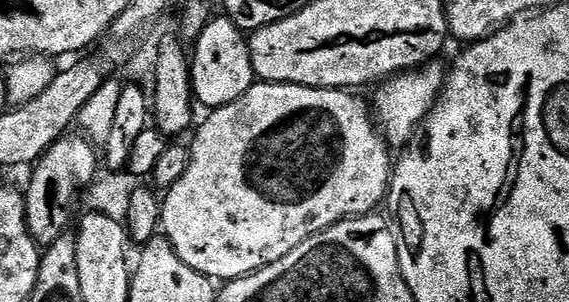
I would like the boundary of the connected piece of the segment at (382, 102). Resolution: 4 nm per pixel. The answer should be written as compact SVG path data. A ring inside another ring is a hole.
M433 61L416 68L415 71L405 71L393 75L391 79L383 80L375 88L377 91L376 107L374 103L374 119L385 140L393 148L400 147L399 149L404 149L411 144L408 142L411 141L412 134L415 131L417 134L421 130L422 124L428 118L428 114L435 107L436 100L440 97L440 91L444 87L445 78L445 64L442 65L440 61Z

